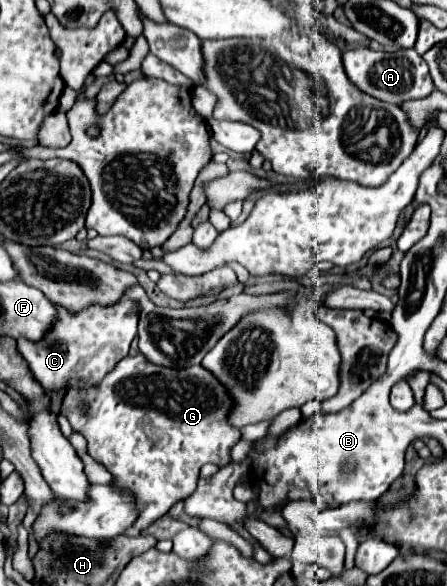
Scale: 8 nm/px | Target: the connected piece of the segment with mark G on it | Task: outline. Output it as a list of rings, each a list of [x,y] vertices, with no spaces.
[[[139,353],[121,359],[99,381],[99,385],[71,381],[59,411],[71,421],[73,431],[81,433],[87,439],[89,455],[101,461],[115,477],[115,487],[127,487],[135,491],[139,499],[139,521],[135,521],[135,525],[127,531],[127,535],[135,537],[153,521],[163,517],[177,501],[187,499],[195,491],[199,469],[205,463],[215,463],[219,467],[231,463],[231,447],[241,439],[239,429],[229,423],[233,407],[235,401],[229,395],[227,387],[203,365],[169,369],[167,389],[167,371],[161,365],[153,365]]]

